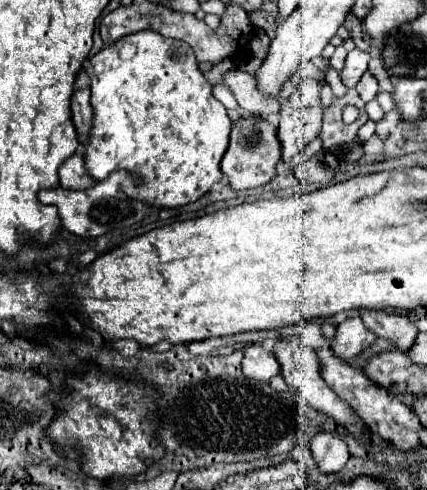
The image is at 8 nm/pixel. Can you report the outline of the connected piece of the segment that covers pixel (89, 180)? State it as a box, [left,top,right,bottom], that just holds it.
[60,147,98,189]

